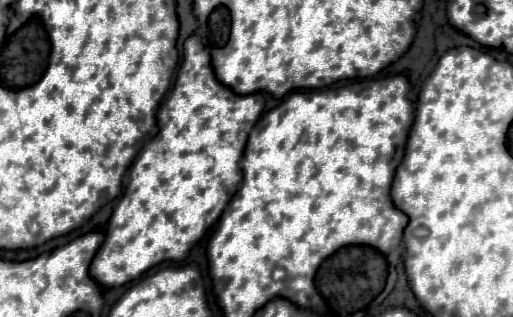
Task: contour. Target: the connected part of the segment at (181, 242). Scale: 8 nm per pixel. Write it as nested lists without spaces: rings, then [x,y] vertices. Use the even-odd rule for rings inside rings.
[[[195,34],[185,40],[183,56],[185,58],[177,72],[175,86],[157,114],[159,132],[133,162],[125,194],[111,214],[107,238],[93,258],[91,276],[101,286],[123,286],[131,280],[137,280],[163,260],[183,260],[191,246],[199,242],[203,234],[219,220],[223,208],[233,198],[243,180],[239,162],[243,158],[247,136],[263,112],[265,92],[239,96],[221,84],[211,68],[211,54],[207,52],[207,46],[203,46]]]

